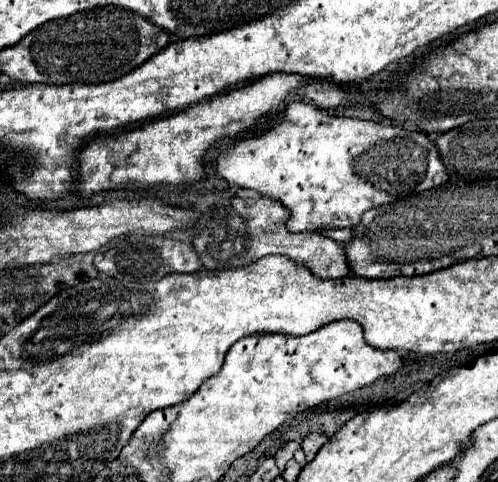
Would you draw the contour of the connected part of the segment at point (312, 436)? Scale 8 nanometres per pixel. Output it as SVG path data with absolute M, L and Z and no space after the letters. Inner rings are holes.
M309 433L309 435L301 441L301 449L305 451L307 461L311 461L325 443L327 443L327 437L325 437L325 435L321 435L321 433Z

